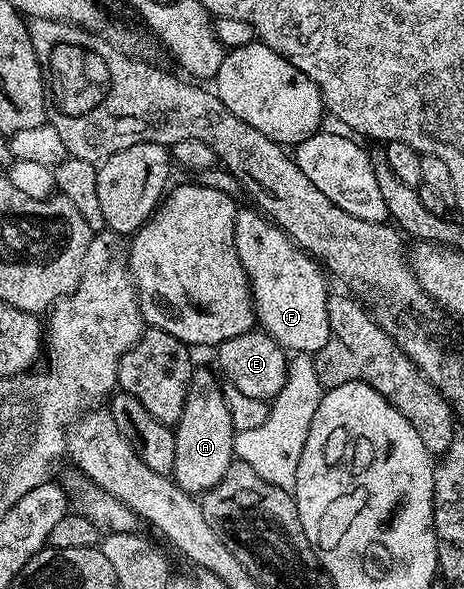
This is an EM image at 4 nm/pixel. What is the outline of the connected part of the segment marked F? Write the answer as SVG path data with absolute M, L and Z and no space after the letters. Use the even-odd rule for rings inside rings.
M254 207L249 208L239 208L236 215L236 253L250 280L257 324L261 332L268 334L277 345L291 354L316 354L326 346L332 332L330 293L326 290L327 274L315 258L306 250L298 248L290 236L278 228L265 213Z

